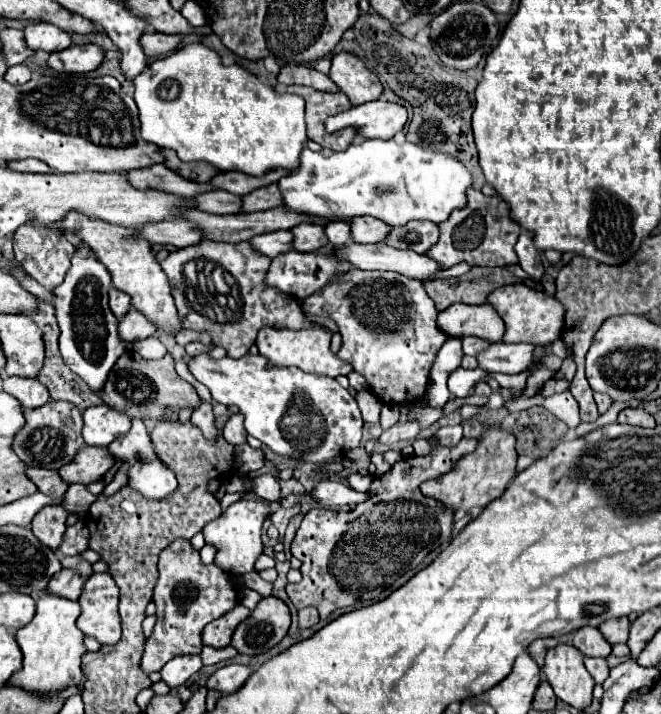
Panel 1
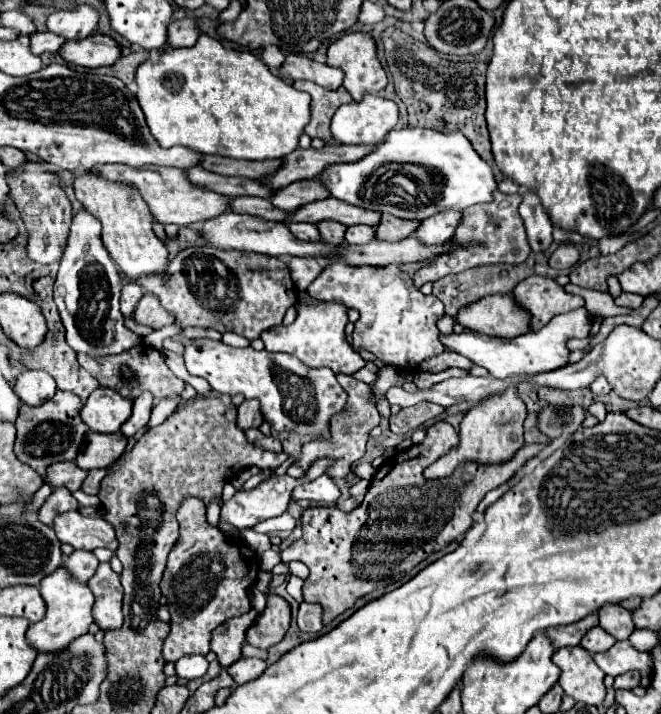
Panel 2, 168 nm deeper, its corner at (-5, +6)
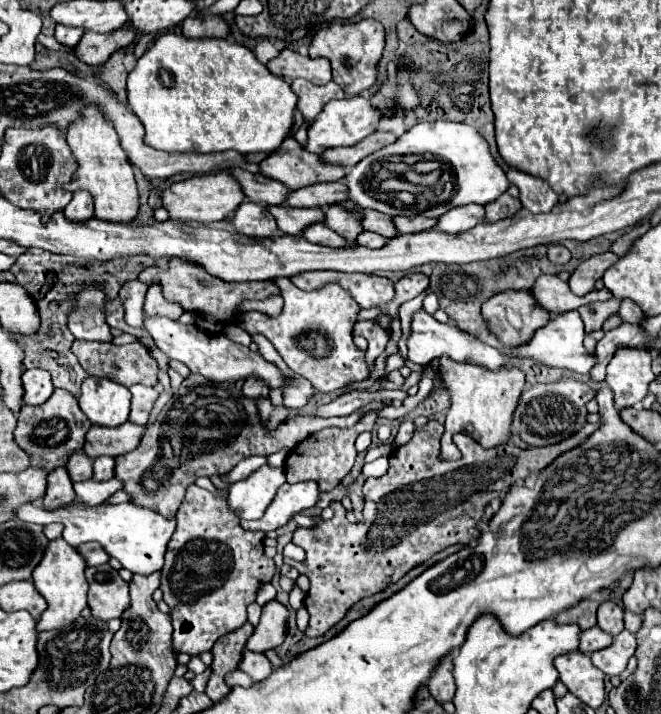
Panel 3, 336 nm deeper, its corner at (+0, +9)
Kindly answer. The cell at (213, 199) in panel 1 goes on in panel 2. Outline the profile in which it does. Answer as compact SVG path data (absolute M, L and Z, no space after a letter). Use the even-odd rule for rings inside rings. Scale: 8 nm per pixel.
M232 197L228 211L254 215L254 217L262 217L268 221L284 221L288 215L288 213L272 207L272 203L268 203L268 199L262 199L262 197Z

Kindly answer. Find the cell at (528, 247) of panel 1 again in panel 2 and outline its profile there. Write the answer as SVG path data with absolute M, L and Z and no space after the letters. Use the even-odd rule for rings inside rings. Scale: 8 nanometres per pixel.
M524 191L524 199L520 203L520 217L524 219L530 249L534 253L542 253L544 249L548 249L552 243L552 223L534 191Z

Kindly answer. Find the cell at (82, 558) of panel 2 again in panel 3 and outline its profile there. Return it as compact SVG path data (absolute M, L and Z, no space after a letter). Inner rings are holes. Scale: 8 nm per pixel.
M87 542L87 544L79 546L79 552L87 560L89 566L97 566L97 564L107 564L109 562L109 554L105 552L105 548L99 542Z

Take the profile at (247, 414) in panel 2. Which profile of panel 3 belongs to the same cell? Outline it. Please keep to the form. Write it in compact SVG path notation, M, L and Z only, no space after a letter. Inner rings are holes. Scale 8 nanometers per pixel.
M249 376L243 384L243 394L249 398L259 398L259 396L269 396L269 386L263 384L263 380Z

